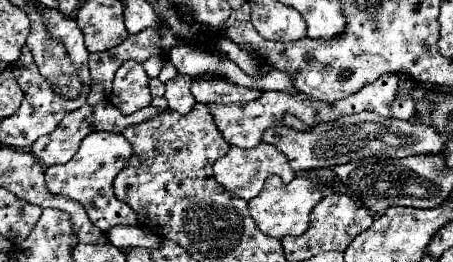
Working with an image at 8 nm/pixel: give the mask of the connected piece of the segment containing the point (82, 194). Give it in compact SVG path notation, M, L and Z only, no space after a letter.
M96 131L82 139L76 155L66 165L54 165L48 169L48 191L60 193L84 205L90 221L100 229L108 231L114 225L138 225L138 215L130 205L116 199L114 195L114 177L128 165L132 157L132 145L124 135Z

